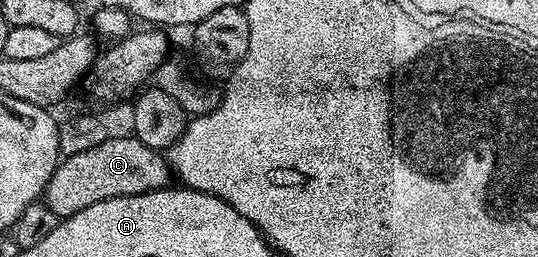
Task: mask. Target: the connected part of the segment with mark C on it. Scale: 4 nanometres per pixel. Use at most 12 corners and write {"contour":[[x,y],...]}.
{"contour":[[113,135],[61,159],[57,218],[169,187],[165,153]]}

